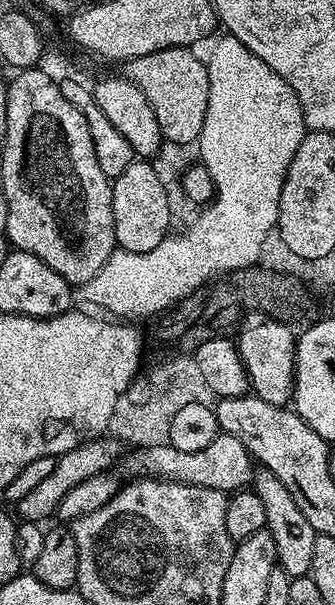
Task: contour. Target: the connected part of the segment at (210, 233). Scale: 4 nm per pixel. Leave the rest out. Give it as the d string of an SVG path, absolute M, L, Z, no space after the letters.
M227 34L221 37L213 46L212 53L206 56L210 98L206 106L206 122L202 122L198 141L199 163L203 164L212 179L214 195L210 203L201 211L199 223L195 223L187 235L177 239L166 238L164 244L158 244L156 252L127 252L121 248L112 252L110 258L106 258L106 266L102 266L102 270L98 270L90 282L75 289L74 300L77 305L93 304L101 308L96 309L101 313L124 322L143 321L148 312L164 307L176 297L192 291L192 288L203 289L209 282L227 276L229 272L253 267L259 261L256 259L268 235L271 232L273 235L284 179L306 135L302 106L292 87L274 70L270 70L270 66L266 66L258 54L242 46L238 38Z

